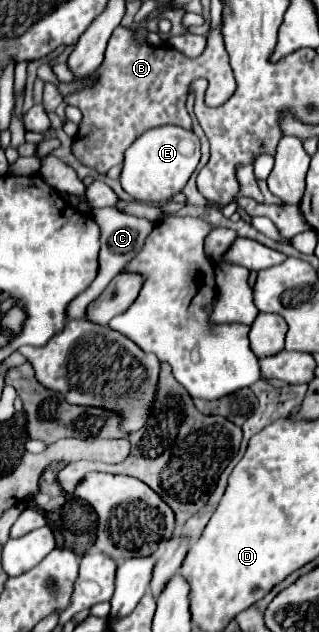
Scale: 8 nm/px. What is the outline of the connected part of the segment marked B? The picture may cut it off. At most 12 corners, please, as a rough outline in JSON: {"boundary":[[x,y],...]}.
{"boundary":[[117,26],[71,150],[107,174],[151,128],[191,130],[189,84],[208,106],[235,80],[211,32],[199,58],[137,46]]}

